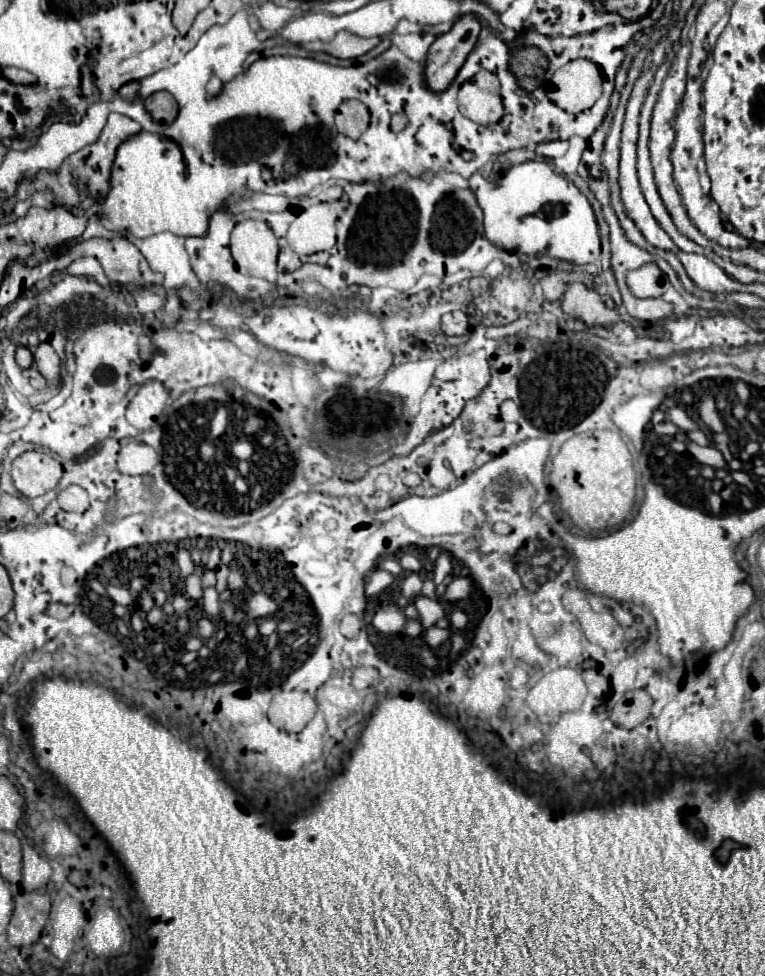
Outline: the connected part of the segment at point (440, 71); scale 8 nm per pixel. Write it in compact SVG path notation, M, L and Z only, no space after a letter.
M464 15L454 23L450 33L436 37L426 53L424 63L424 81L430 91L440 93L452 83L470 49L474 47L478 33L480 21L474 15Z

